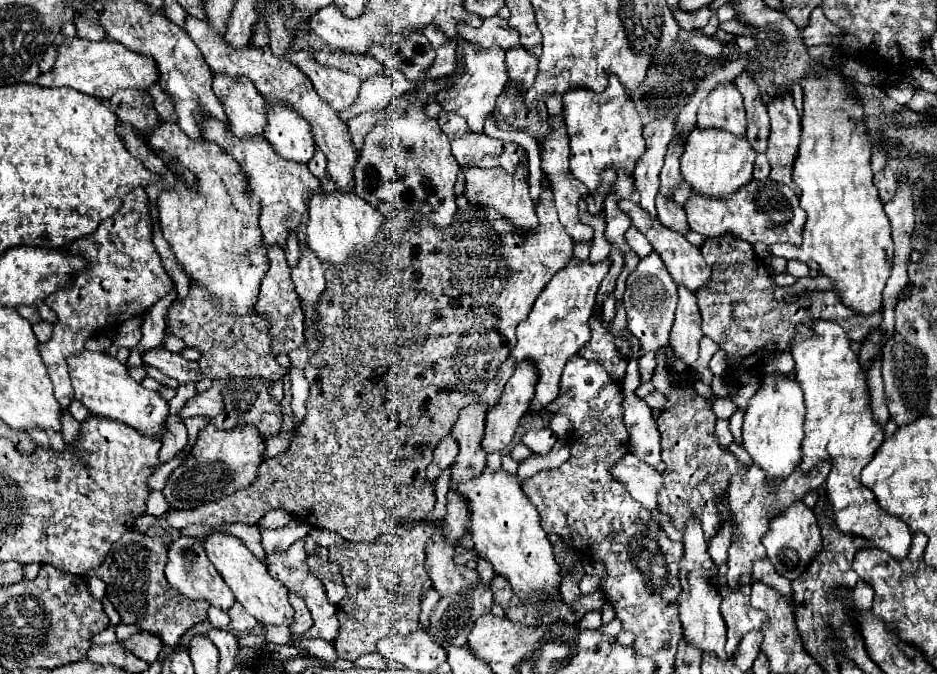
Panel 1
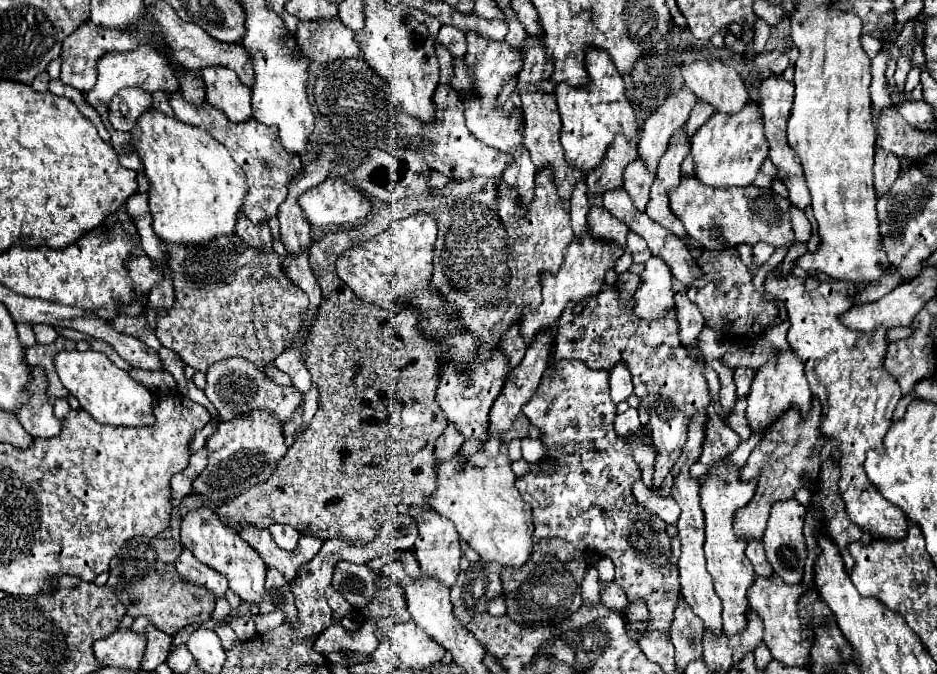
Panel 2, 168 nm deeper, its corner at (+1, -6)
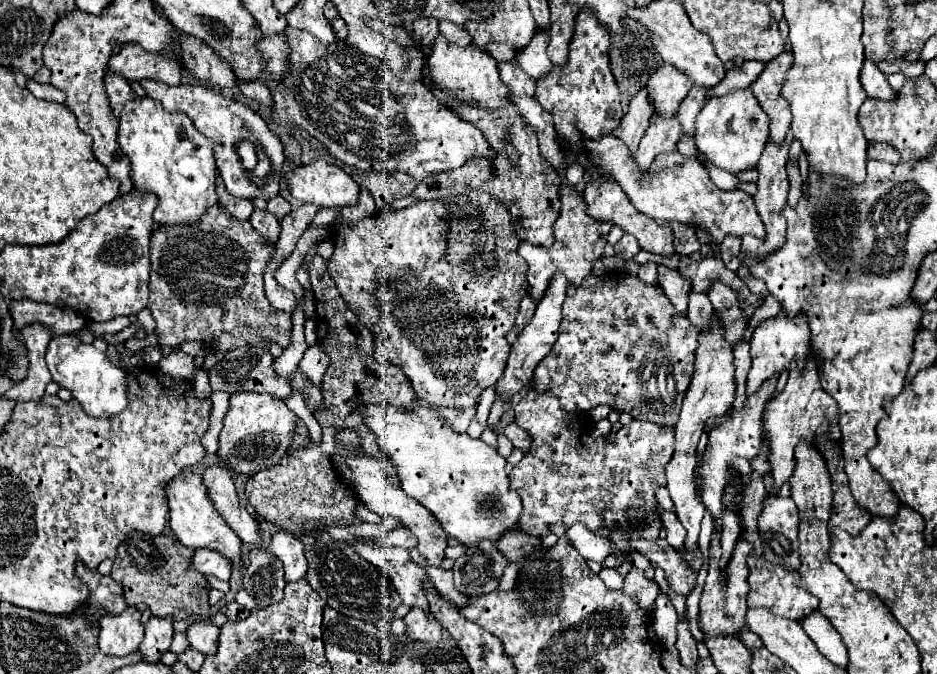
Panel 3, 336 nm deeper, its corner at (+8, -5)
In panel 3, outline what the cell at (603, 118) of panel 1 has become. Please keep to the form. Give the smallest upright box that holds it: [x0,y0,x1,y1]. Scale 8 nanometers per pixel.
[534,8,622,150]

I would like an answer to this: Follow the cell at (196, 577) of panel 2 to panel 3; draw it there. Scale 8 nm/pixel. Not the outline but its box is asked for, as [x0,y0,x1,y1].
[192,550,230,580]

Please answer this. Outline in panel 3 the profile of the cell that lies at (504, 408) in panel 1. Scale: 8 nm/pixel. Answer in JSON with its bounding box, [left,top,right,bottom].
[496,274,568,398]

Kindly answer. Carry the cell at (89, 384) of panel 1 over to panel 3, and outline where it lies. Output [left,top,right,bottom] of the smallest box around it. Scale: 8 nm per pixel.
[46,334,128,416]

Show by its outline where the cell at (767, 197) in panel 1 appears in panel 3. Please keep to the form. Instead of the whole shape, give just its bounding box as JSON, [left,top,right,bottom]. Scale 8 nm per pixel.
[584,134,764,244]

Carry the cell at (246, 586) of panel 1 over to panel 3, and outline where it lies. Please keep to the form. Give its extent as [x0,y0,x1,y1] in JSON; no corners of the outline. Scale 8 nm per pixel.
[164,472,242,562]

